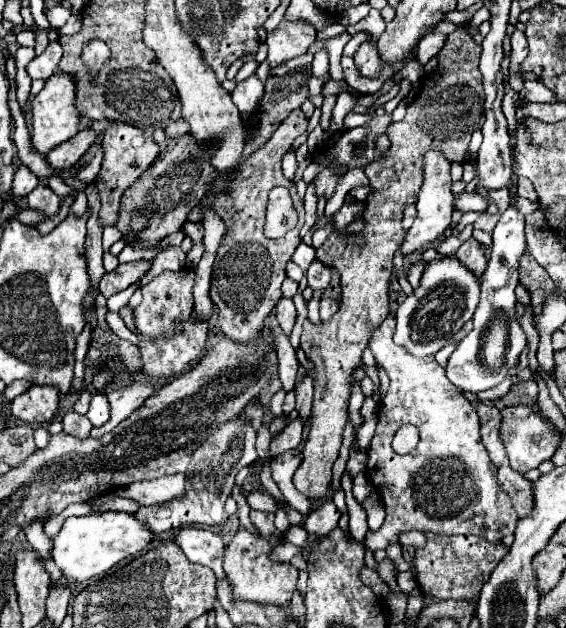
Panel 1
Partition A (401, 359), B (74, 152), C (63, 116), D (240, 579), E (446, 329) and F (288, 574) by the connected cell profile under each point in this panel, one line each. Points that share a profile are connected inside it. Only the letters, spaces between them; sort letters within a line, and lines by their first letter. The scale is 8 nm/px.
A
B
C
D F
E

